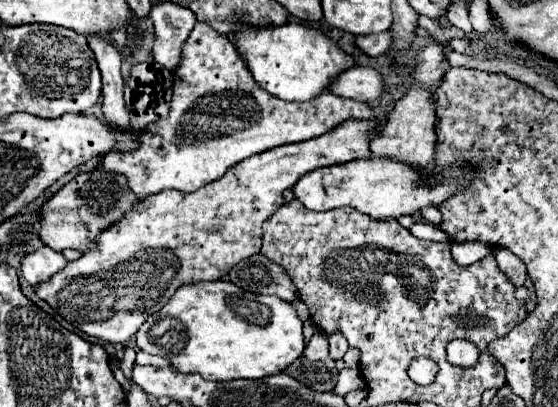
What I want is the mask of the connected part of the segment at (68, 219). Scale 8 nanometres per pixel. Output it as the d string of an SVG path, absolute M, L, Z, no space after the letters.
M94 168L92 172L78 174L44 202L40 212L40 238L56 252L64 248L88 252L96 248L96 236L100 236L100 232L104 232L104 228L112 226L116 220L120 220L120 216L132 210L138 202L140 198L134 192L128 192L128 180L124 180L124 176Z

